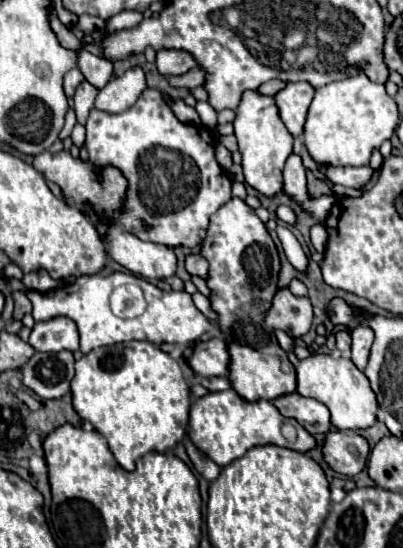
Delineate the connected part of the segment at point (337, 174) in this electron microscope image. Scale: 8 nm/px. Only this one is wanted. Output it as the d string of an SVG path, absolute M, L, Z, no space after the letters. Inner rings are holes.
M319 165L325 173L325 177L331 181L331 183L337 183L337 185L343 185L343 187L349 187L349 189L355 189L355 187L363 187L367 185L367 181L371 179L373 175L373 169L367 165L367 167L333 167L333 165Z

